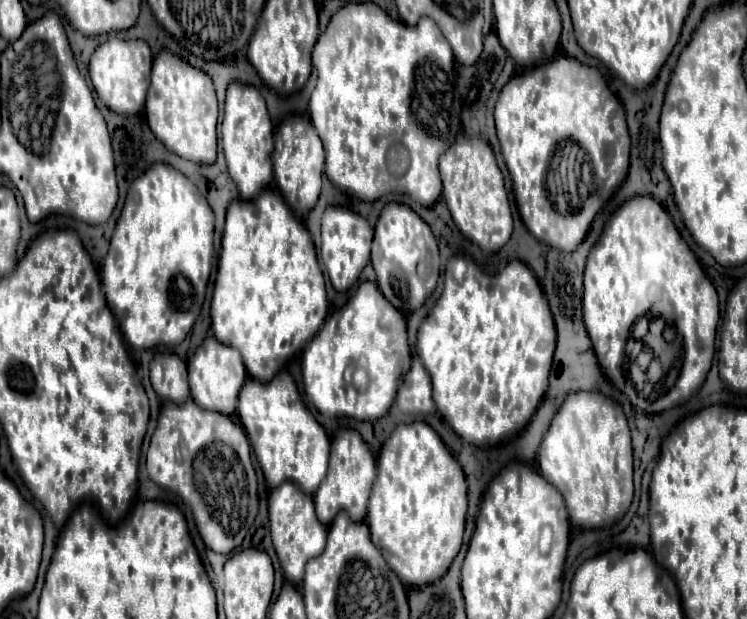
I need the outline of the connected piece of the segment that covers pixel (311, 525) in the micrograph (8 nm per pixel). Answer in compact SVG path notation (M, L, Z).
M284 482L280 488L276 488L270 494L268 512L270 512L270 534L272 534L272 542L274 542L278 560L282 564L284 576L290 584L300 586L304 578L306 562L310 558L316 558L320 552L324 552L328 528L318 522L312 498L304 496L300 488L296 488L296 484L292 482Z

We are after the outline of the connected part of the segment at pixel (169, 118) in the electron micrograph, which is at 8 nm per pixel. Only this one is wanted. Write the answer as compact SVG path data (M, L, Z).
M168 50L154 58L152 84L146 98L146 118L154 136L170 152L196 164L214 164L218 102L212 80L208 74L192 68Z

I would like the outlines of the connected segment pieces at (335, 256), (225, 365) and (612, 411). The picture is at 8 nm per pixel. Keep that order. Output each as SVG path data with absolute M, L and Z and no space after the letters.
M328 206L322 216L322 262L328 270L330 282L336 292L346 292L360 276L364 266L370 262L370 244L374 238L372 226L356 212L344 206Z
M206 338L188 362L188 376L190 376L192 400L200 408L220 412L226 416L230 416L236 410L238 394L246 380L246 368L244 368L244 362L240 360L240 352L236 352L234 348L228 348L226 344L220 344L216 338Z
M574 392L564 400L556 412L542 444L538 450L538 472L540 476L558 488L564 496L570 522L578 528L606 528L618 522L630 508L632 502L632 444L630 430L622 408L600 392Z

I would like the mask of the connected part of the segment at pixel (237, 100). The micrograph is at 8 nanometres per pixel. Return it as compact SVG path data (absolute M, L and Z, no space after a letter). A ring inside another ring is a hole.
M230 84L226 92L224 122L222 122L222 146L228 164L228 174L236 182L240 198L250 202L272 182L272 148L274 126L266 110L266 102L252 86Z

